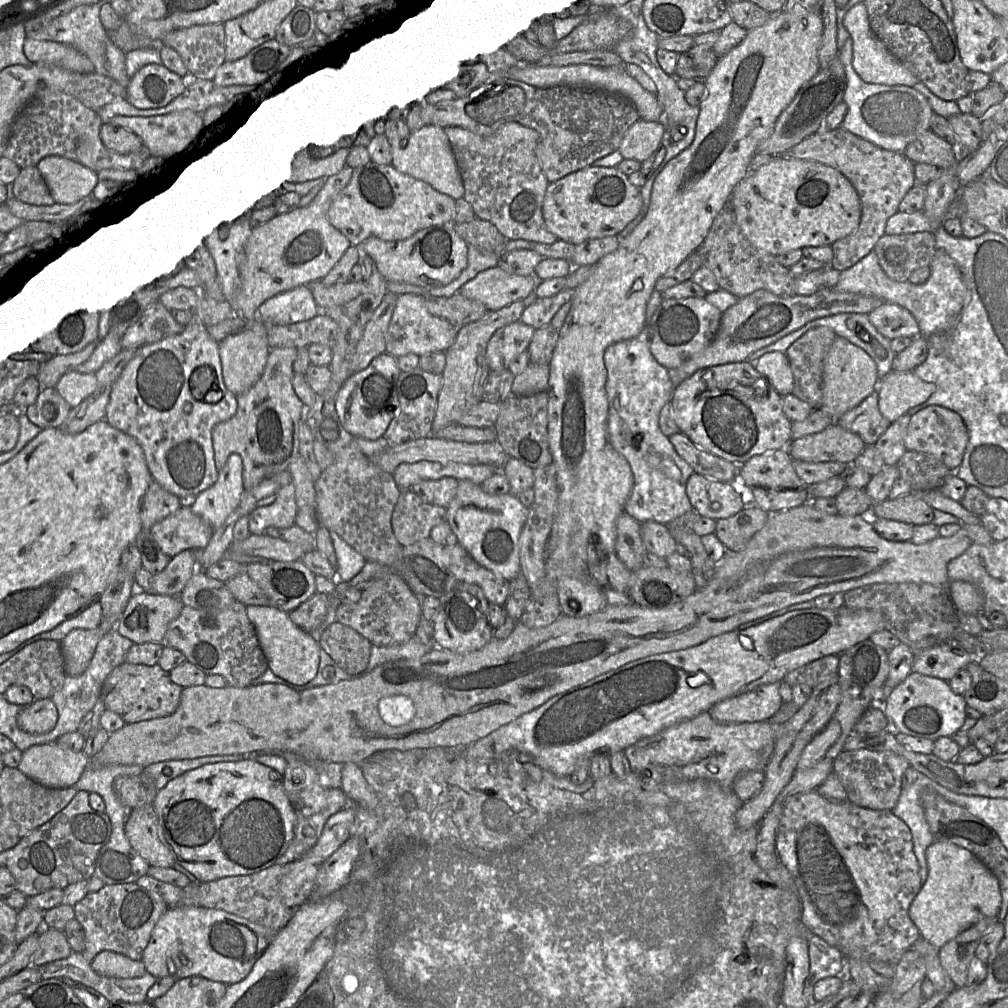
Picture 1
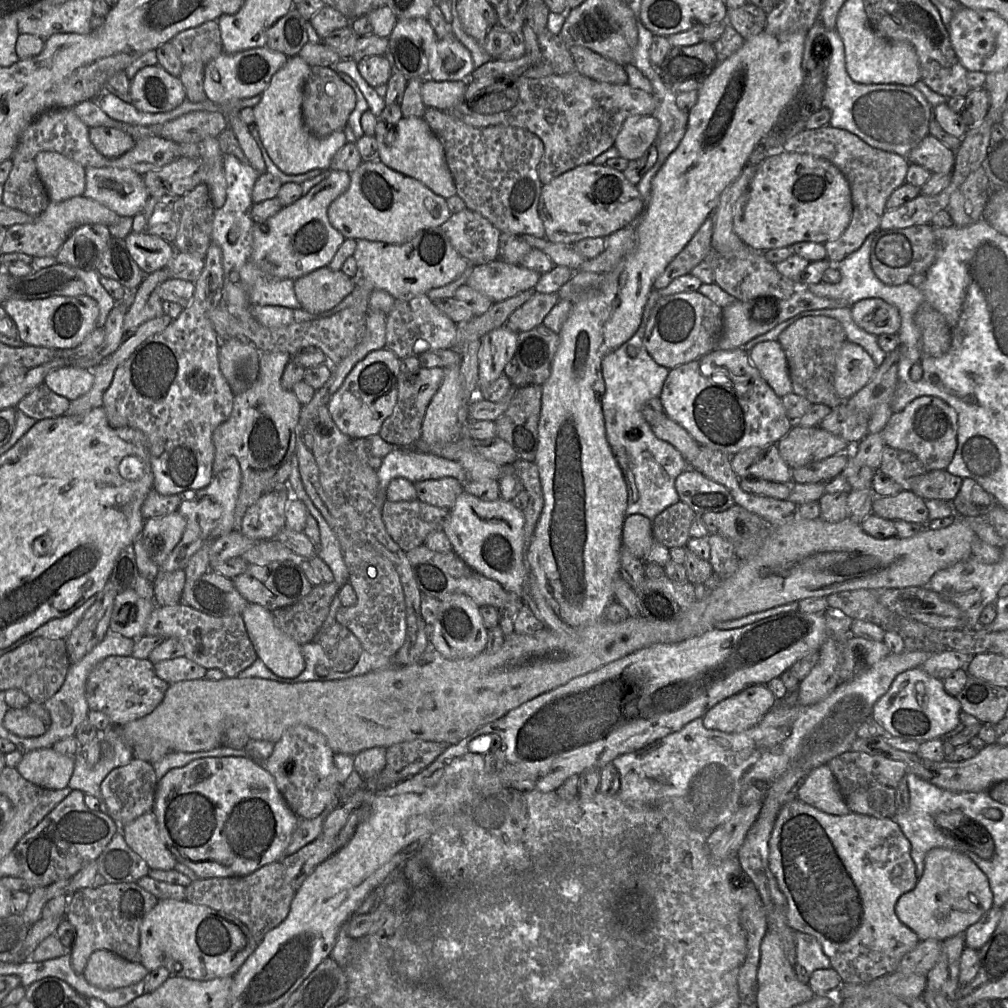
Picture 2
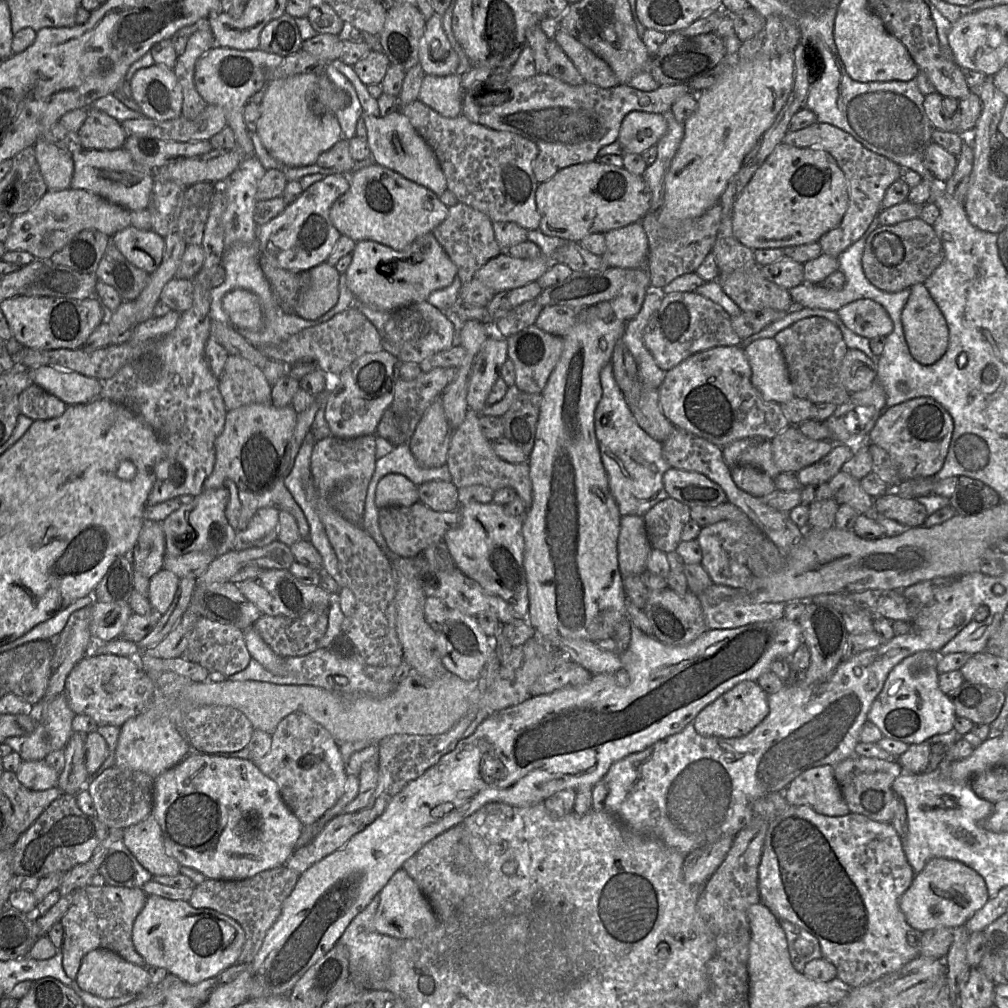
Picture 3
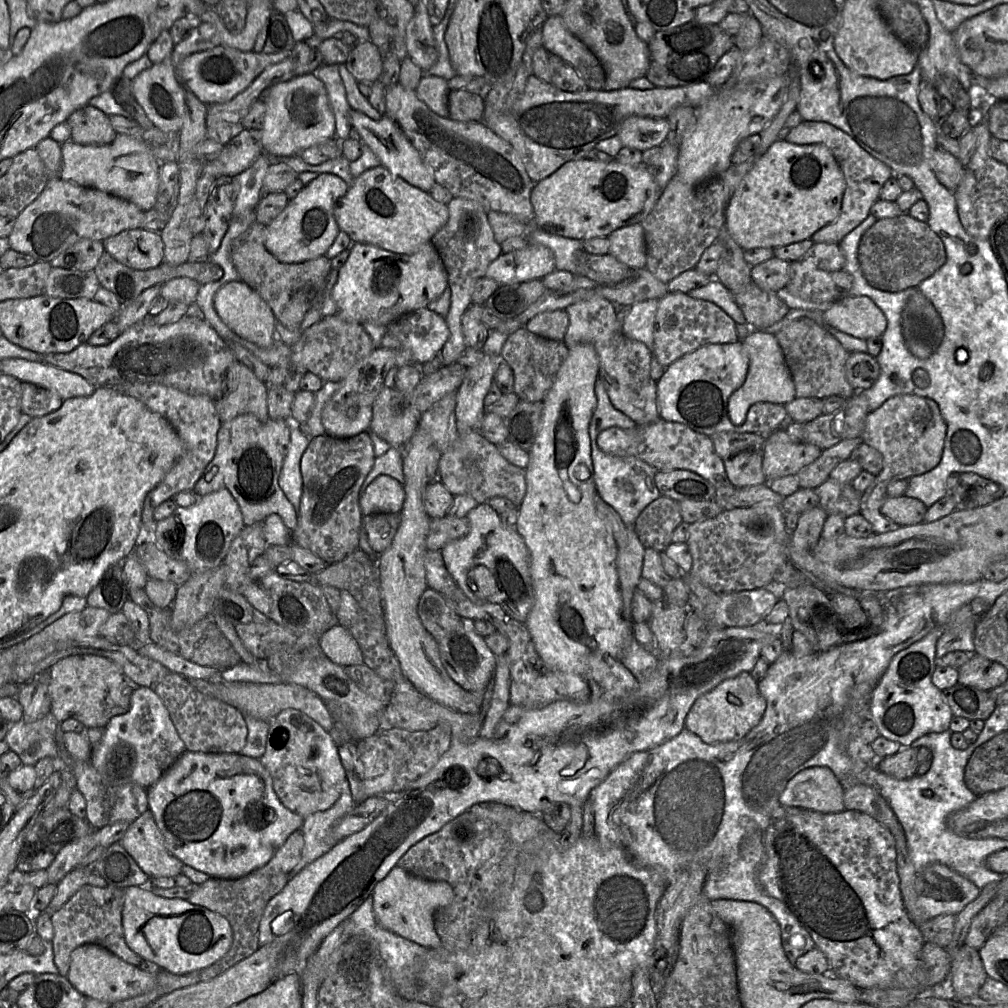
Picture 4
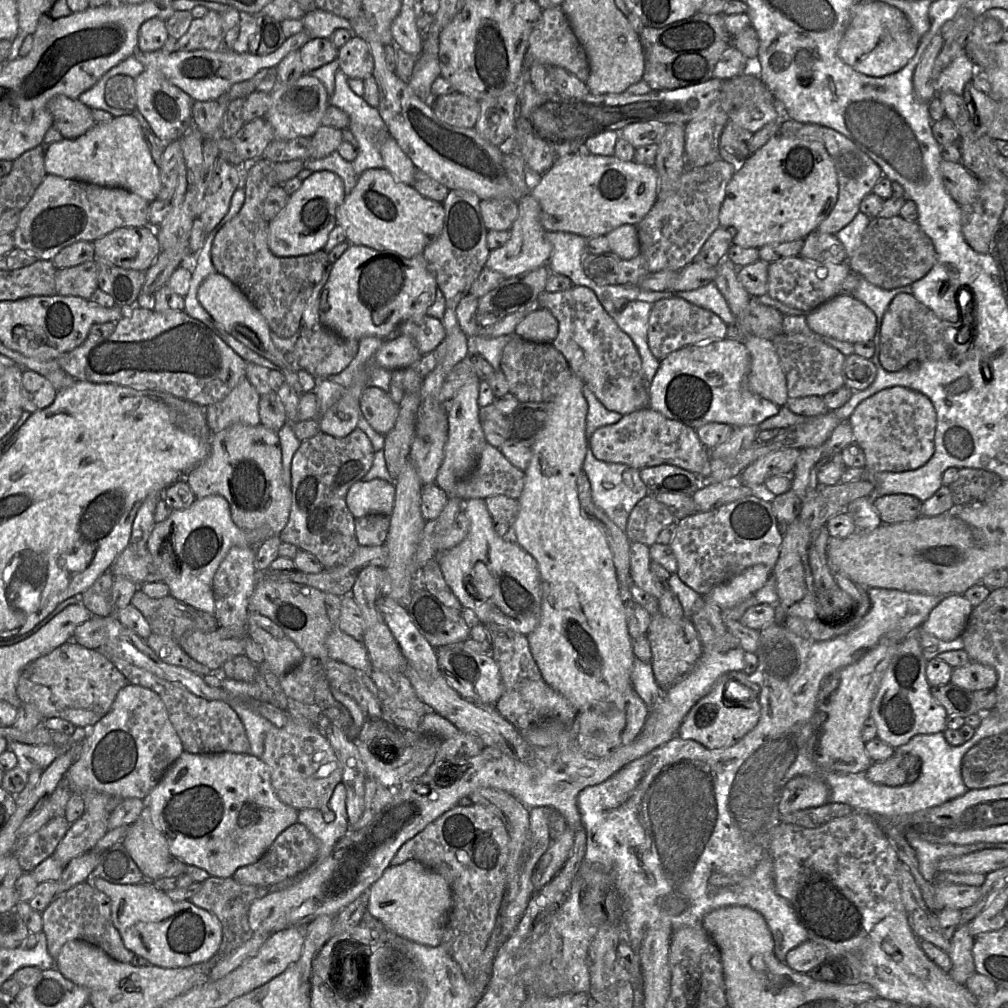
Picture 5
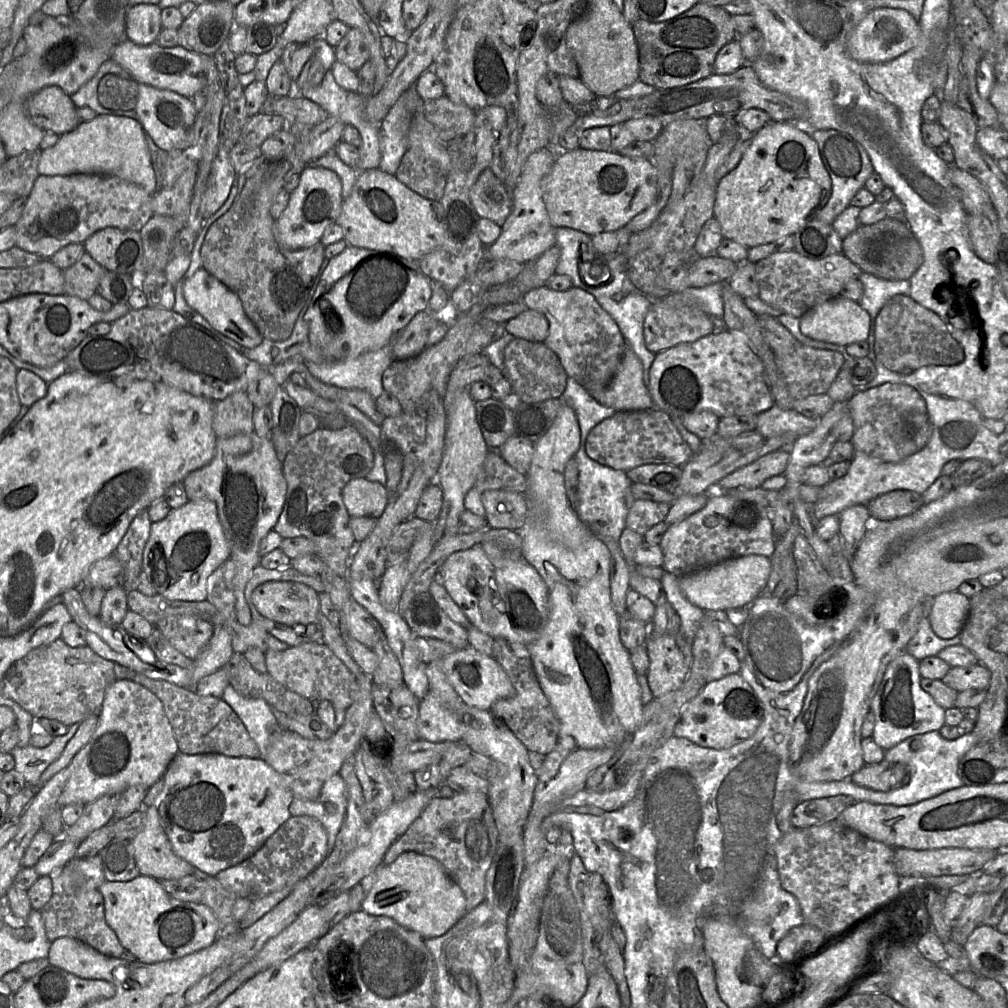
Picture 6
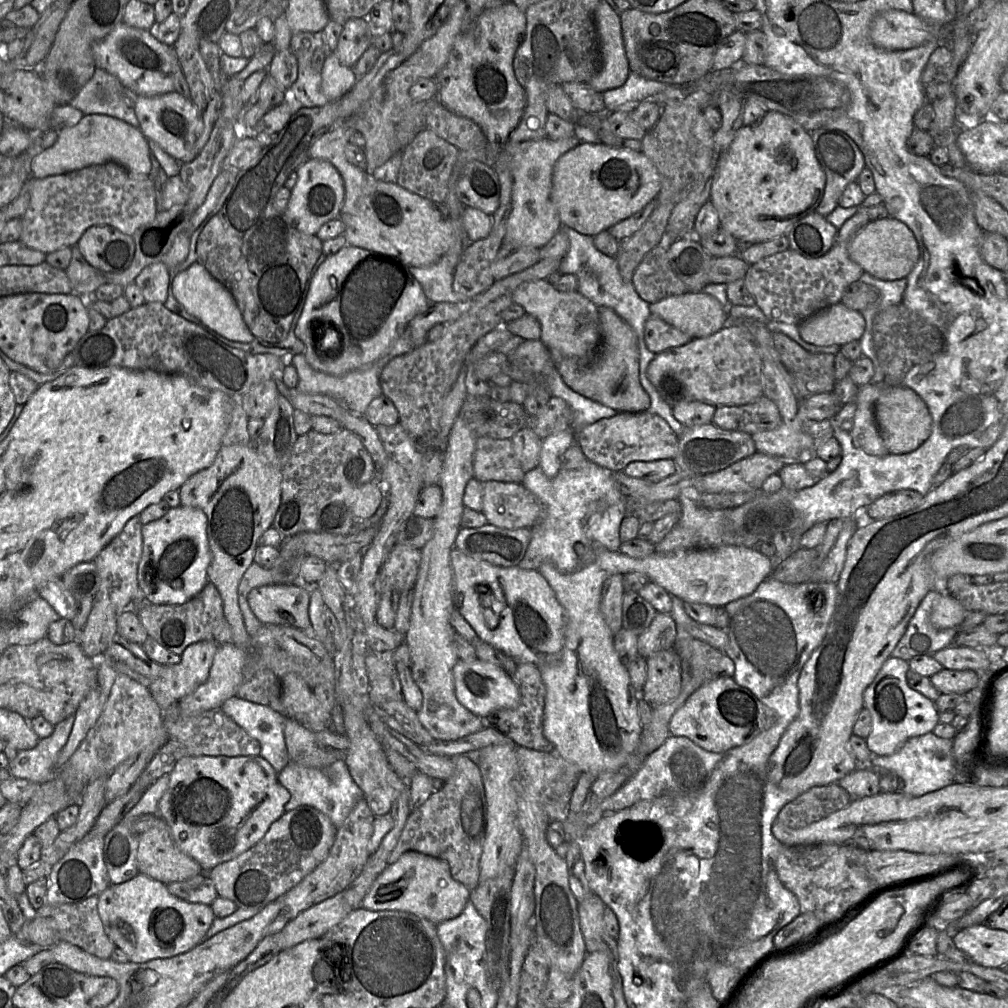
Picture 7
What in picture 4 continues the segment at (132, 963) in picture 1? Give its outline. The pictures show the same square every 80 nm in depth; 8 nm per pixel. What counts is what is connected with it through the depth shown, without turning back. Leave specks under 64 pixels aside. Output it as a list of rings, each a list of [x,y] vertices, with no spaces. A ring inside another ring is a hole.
[[[84,944],[74,949],[70,955],[67,979],[85,997],[114,1004],[153,989],[157,974],[131,965],[99,945]]]

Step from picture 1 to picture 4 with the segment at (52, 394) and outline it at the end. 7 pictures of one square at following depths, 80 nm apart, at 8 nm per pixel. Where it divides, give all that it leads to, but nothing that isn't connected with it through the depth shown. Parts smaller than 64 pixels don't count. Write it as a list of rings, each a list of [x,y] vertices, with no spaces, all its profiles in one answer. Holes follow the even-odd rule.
[[[22,382],[22,413],[32,418],[43,416],[60,408],[62,402],[57,393],[33,383]]]

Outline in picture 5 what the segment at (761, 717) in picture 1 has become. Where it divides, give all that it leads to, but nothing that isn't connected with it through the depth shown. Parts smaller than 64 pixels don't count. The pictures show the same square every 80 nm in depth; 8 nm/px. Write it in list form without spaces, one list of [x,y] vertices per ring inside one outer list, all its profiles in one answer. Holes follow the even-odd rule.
[[[743,671],[721,676],[715,685],[702,696],[684,718],[677,737],[694,740],[708,749],[724,749],[736,744],[759,722],[761,705],[760,689]]]

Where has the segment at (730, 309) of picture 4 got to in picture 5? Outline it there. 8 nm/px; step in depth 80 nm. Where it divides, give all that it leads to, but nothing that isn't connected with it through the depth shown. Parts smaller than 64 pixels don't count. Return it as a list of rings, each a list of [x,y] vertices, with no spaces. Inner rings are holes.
[[[715,281],[695,290],[675,292],[674,295],[696,306],[714,312],[728,326],[734,326],[735,317]]]

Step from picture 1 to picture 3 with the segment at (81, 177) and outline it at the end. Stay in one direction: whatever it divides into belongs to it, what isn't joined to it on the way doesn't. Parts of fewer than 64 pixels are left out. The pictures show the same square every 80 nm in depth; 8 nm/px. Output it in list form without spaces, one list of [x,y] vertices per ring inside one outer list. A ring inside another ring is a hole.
[[[39,139],[33,147],[47,189],[58,191],[70,188],[74,172],[72,155],[44,139]]]

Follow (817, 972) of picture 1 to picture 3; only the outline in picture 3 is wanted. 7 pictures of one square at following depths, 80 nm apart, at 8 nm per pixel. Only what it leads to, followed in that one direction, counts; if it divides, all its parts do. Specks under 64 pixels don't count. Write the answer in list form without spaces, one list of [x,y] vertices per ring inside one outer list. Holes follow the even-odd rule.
[[[782,920],[780,925],[786,935],[791,962],[798,972],[803,973],[808,962],[823,957],[814,935],[789,921]]]

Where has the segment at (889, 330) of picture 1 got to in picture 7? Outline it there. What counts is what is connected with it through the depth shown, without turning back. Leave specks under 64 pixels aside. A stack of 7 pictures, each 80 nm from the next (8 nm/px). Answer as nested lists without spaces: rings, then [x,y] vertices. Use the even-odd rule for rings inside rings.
[[[842,302],[831,305],[812,315],[799,324],[799,333],[808,343],[817,346],[830,346],[860,340],[865,330],[865,318],[859,311],[847,308]]]

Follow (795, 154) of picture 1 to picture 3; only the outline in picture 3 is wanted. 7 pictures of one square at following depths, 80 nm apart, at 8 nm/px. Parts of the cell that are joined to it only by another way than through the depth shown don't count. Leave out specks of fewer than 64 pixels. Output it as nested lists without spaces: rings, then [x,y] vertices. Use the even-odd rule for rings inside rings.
[[[816,122],[804,129],[787,132],[782,143],[796,148],[818,148],[828,152],[844,173],[847,181],[848,207],[840,225],[817,242],[822,253],[838,259],[840,254],[857,242],[877,217],[888,187],[900,179],[903,169],[890,159],[866,149],[849,133],[827,123]]]

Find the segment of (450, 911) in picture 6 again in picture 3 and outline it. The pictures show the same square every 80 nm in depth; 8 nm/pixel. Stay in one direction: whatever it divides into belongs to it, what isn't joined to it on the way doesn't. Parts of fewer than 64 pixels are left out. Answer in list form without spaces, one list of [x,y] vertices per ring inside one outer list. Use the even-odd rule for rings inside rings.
[[[402,868],[395,871],[378,893],[379,904],[374,917],[376,930],[398,939],[423,935],[437,924],[436,912],[416,882]]]

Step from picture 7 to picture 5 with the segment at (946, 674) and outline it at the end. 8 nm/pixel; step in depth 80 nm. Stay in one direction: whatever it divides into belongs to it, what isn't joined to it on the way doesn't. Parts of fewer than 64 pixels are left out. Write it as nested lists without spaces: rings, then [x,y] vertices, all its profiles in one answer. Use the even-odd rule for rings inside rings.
[[[971,661],[953,668],[950,683],[969,691],[993,689],[997,683],[997,673],[990,666]]]

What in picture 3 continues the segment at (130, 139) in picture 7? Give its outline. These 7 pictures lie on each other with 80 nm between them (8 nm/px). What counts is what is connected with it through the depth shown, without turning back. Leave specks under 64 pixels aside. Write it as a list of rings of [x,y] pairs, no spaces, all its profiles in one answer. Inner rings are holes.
[[[122,148],[115,150],[87,150],[72,154],[74,172],[70,187],[87,190],[126,209],[141,211],[147,209],[149,197],[154,185],[153,171],[139,166]]]

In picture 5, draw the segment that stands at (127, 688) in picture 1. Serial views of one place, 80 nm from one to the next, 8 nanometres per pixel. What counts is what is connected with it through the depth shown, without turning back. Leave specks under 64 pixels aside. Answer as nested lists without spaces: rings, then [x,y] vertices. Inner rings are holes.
[[[71,640],[30,663],[19,677],[16,692],[23,703],[36,708],[44,719],[62,718],[76,727],[91,728],[110,711],[118,692],[128,683],[101,653]]]

